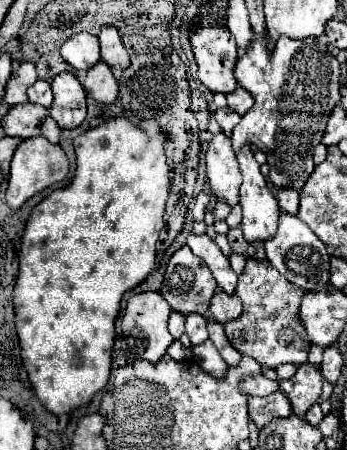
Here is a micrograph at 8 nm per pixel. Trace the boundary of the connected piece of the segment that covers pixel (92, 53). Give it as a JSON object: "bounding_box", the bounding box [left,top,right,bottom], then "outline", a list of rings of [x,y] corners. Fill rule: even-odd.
{"bounding_box":[60,32,100,70],"outline":[[[88,32],[74,34],[62,44],[60,54],[74,70],[88,70],[100,60],[98,38]]]}

